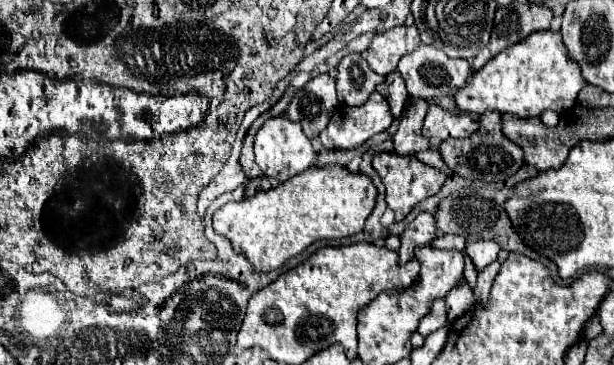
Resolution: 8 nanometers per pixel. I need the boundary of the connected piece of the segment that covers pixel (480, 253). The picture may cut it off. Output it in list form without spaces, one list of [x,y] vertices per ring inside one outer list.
[[[476,241],[476,243],[466,243],[464,251],[472,259],[476,271],[482,271],[486,265],[496,261],[500,247],[494,241]]]

